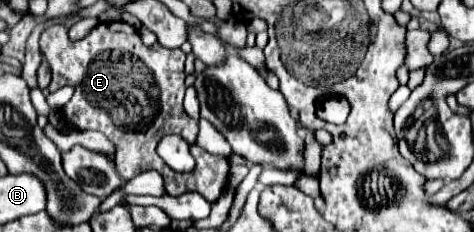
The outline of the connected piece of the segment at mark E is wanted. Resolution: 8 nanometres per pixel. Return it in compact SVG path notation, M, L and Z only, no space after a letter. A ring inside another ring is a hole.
M99 22L83 40L71 42L65 26L51 26L41 34L41 52L51 64L49 90L73 86L73 98L61 108L61 116L69 128L99 130L115 146L115 162L119 174L131 180L143 170L157 170L165 180L171 196L199 192L205 200L215 202L223 190L229 162L215 158L195 144L197 120L183 110L185 96L185 52L169 50L159 42L145 46L139 32L127 22ZM167 134L179 134L189 142L195 158L191 172L171 170L155 152L159 140Z

